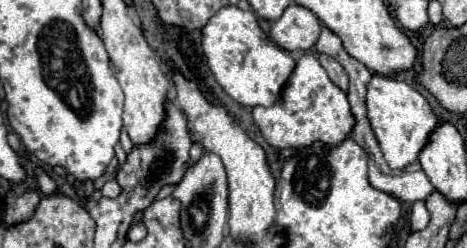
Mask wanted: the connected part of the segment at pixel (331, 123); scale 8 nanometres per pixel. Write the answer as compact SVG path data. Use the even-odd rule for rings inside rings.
M313 55L299 57L289 81L283 89L283 99L273 107L253 107L253 121L265 141L273 147L307 147L315 141L325 143L325 147L339 145L349 137L353 129L353 115L349 109L347 95L327 77L325 69Z

